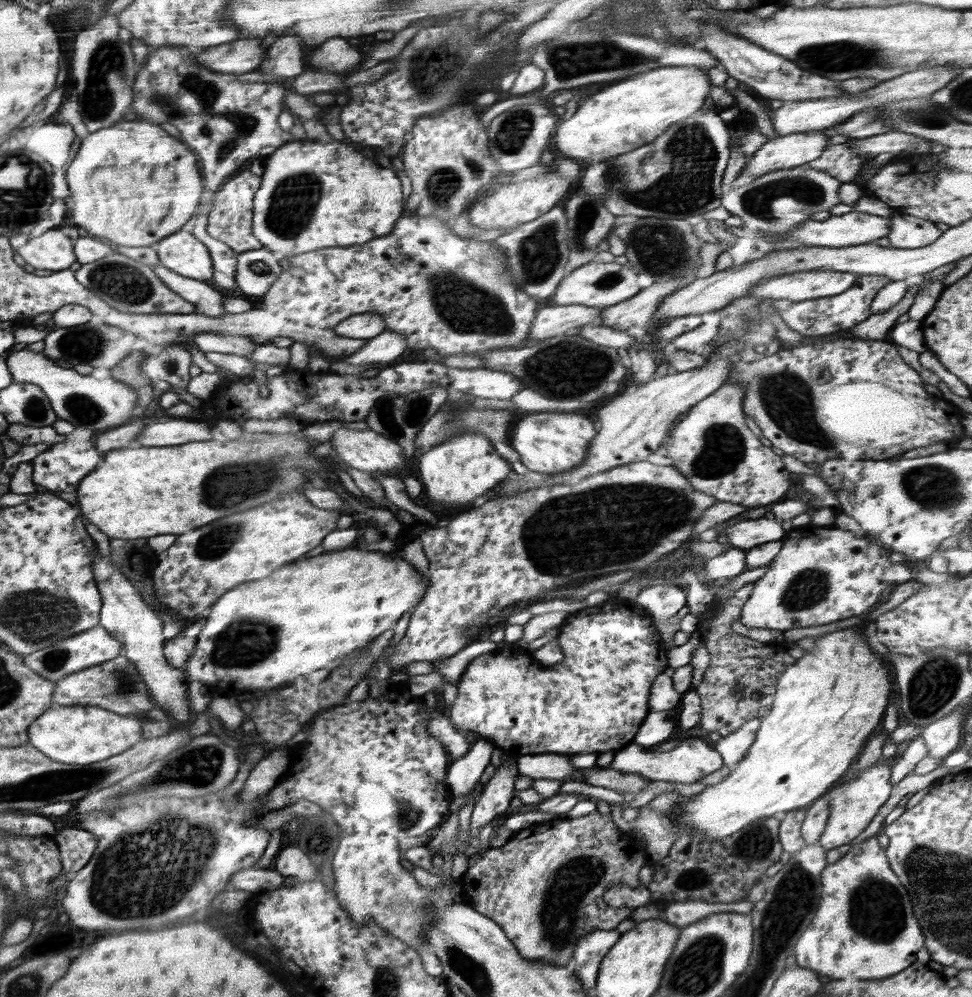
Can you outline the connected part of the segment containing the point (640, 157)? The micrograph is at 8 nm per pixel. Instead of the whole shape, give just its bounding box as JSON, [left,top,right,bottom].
[581,110,729,219]

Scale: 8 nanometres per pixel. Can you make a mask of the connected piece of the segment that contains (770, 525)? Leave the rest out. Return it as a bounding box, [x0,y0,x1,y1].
[724,517,785,549]

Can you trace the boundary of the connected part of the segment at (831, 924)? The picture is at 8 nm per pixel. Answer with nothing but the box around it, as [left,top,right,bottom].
[794,837,924,980]

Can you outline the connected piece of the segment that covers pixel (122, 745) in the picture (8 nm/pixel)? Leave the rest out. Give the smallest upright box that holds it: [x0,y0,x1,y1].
[28,705,144,764]

